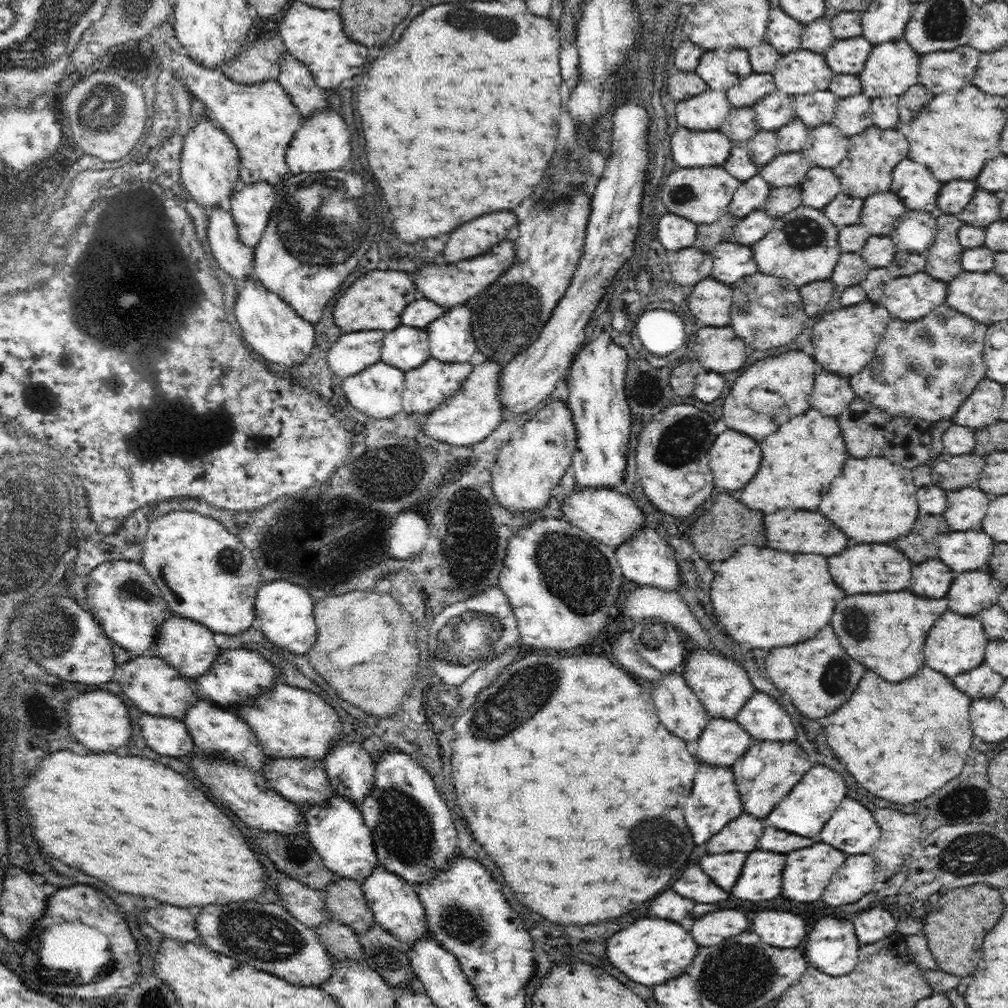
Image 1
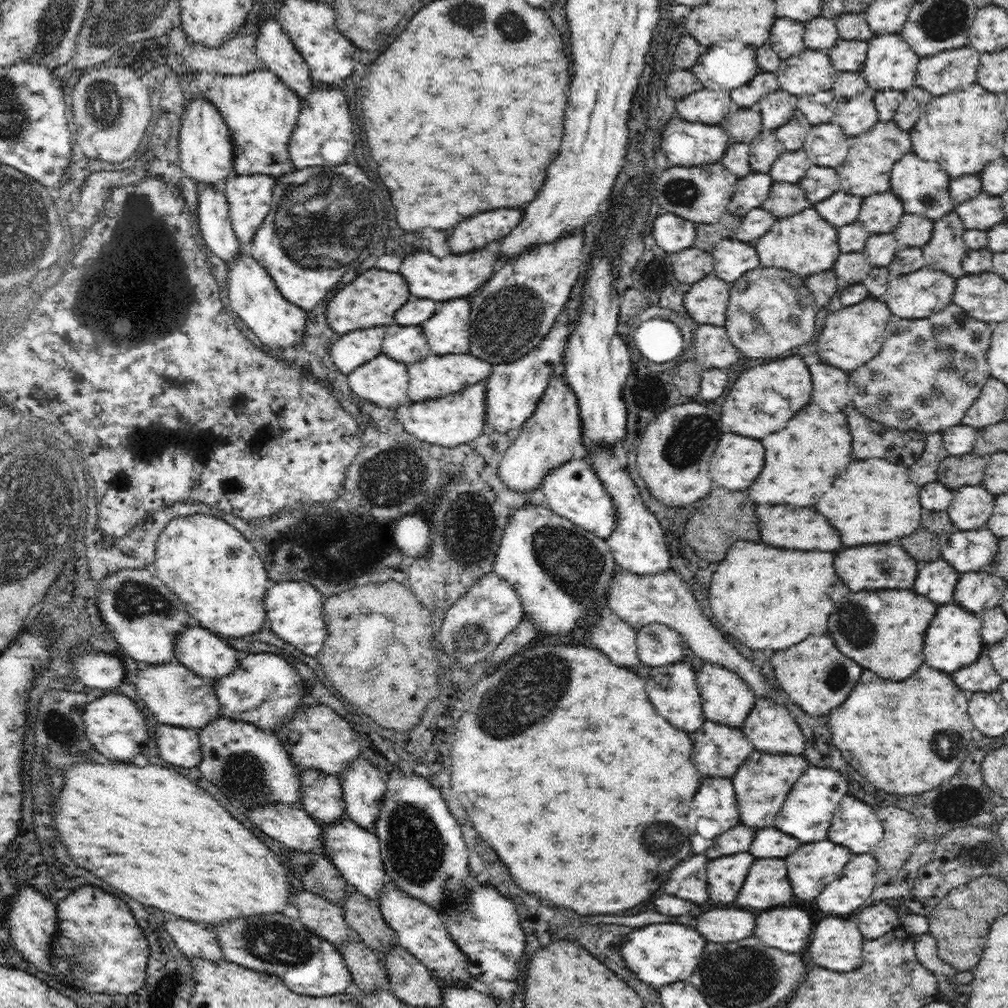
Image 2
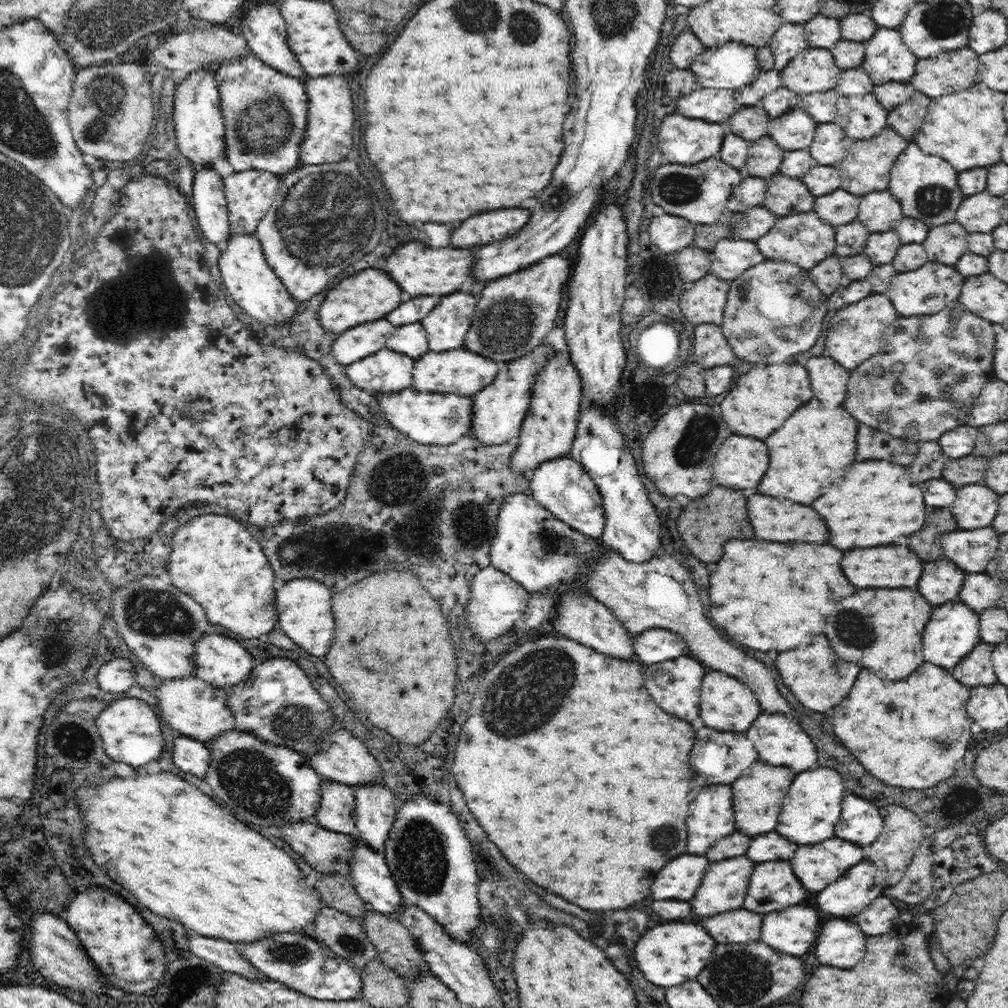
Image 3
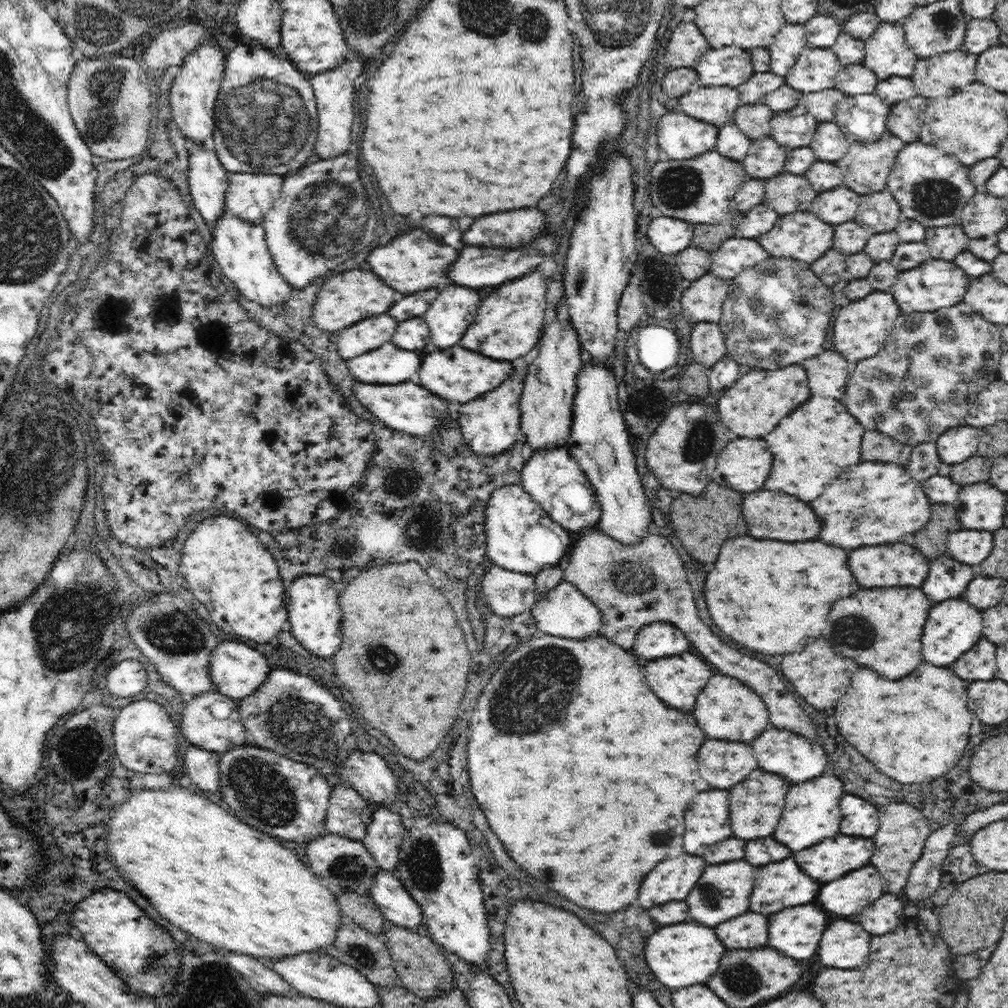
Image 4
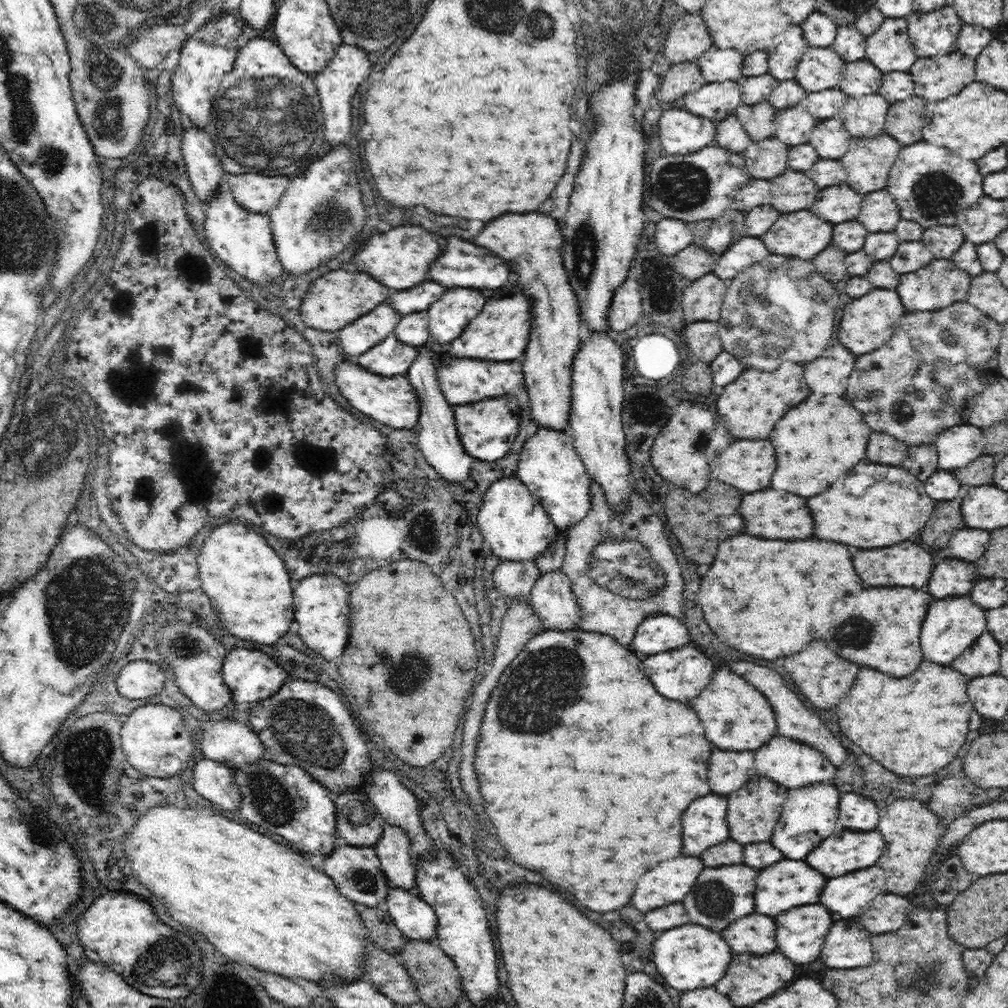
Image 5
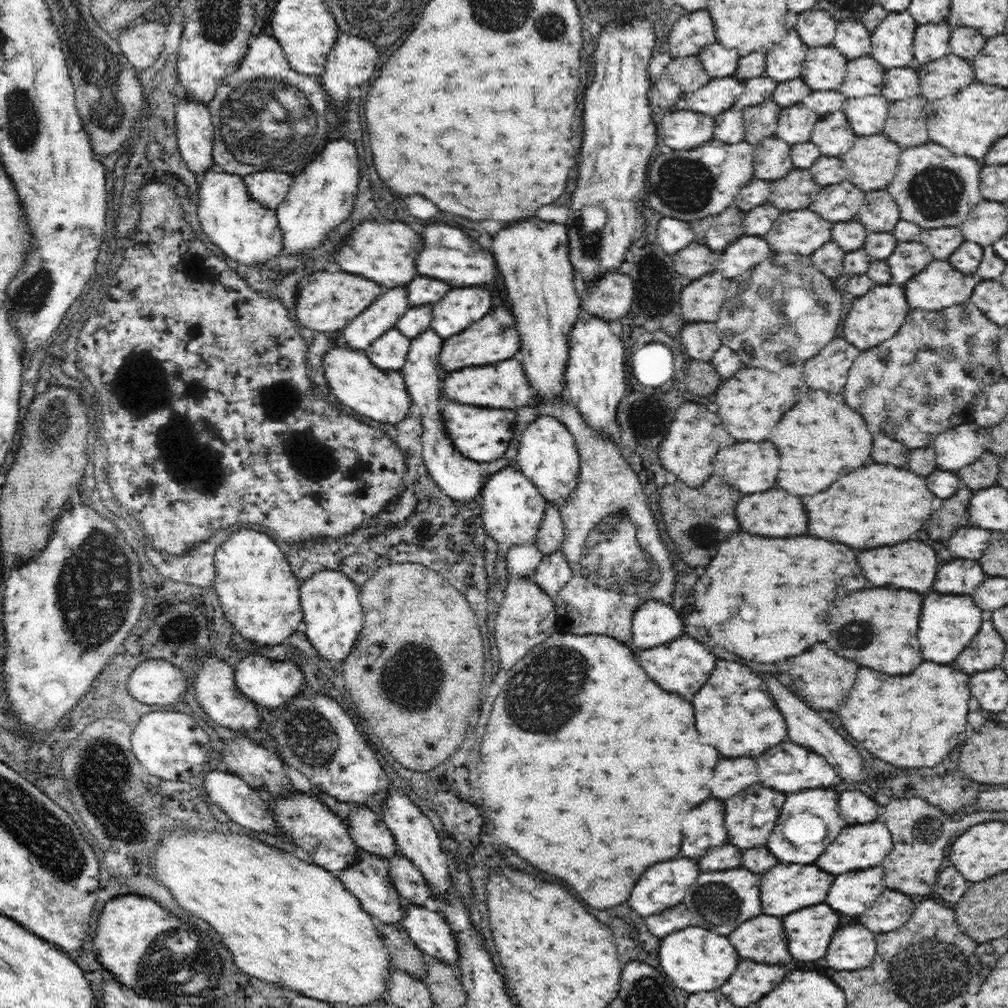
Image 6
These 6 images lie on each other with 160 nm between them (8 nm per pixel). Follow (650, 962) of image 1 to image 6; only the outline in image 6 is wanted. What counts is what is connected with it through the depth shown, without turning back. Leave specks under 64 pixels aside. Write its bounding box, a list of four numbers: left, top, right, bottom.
[660,926,740,992]

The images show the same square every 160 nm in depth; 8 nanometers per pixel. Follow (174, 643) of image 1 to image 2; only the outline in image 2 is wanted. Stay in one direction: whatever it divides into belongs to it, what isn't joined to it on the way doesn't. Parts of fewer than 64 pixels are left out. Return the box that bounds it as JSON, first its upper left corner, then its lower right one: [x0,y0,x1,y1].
[173,626,239,680]

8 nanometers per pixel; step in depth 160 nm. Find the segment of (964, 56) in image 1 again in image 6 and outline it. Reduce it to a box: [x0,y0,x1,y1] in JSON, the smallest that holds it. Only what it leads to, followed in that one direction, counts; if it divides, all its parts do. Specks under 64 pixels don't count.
[917,52,975,102]

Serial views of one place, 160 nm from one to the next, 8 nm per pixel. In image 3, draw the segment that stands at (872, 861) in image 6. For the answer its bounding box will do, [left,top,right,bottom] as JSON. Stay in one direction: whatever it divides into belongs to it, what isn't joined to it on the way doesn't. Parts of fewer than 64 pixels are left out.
[790,838,862,892]

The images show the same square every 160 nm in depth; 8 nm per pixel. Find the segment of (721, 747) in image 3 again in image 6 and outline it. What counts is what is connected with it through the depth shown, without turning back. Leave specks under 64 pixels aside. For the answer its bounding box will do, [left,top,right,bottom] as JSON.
[710,756,758,800]

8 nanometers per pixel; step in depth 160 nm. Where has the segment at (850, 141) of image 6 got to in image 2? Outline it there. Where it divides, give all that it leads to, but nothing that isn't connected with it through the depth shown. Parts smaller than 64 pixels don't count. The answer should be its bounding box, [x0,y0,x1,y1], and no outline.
[803,122,849,168]

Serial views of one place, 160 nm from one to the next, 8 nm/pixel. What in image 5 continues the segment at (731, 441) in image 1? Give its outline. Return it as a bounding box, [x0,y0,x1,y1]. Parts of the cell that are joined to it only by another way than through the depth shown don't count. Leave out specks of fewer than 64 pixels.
[716,440,776,492]

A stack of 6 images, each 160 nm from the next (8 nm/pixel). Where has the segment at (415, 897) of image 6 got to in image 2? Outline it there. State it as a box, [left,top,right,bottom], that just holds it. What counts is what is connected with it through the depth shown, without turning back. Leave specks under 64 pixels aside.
[339,756,386,830]

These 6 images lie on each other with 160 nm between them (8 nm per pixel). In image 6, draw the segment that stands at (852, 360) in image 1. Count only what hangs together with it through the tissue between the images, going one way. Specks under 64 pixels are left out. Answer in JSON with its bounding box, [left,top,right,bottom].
[843,284,910,351]

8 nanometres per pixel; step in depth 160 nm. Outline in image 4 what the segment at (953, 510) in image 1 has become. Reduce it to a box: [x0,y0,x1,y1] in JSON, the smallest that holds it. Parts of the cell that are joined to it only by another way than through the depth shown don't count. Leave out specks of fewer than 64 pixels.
[956,483,1006,532]

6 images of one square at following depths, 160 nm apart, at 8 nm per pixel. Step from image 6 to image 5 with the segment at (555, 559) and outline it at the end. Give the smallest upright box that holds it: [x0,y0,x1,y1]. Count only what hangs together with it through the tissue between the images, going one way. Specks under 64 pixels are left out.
[530,570,580,630]

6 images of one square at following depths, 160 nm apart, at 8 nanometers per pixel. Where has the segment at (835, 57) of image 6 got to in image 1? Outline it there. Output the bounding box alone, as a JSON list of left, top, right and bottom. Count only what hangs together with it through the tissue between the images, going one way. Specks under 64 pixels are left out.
[772,48,834,96]

